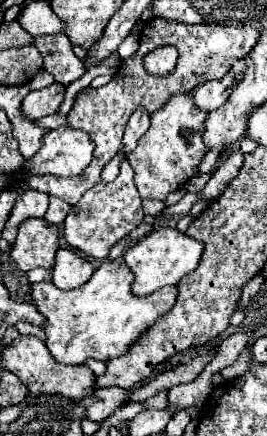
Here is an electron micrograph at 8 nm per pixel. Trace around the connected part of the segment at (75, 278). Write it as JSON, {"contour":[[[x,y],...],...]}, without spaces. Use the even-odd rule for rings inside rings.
{"contour":[[[59,248],[53,266],[53,284],[61,290],[71,290],[85,284],[95,272],[95,266],[75,254],[73,250]]]}

